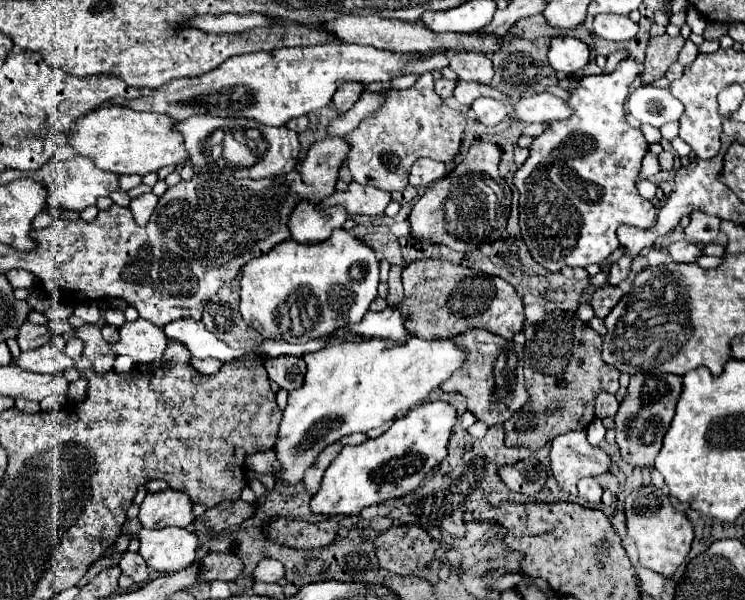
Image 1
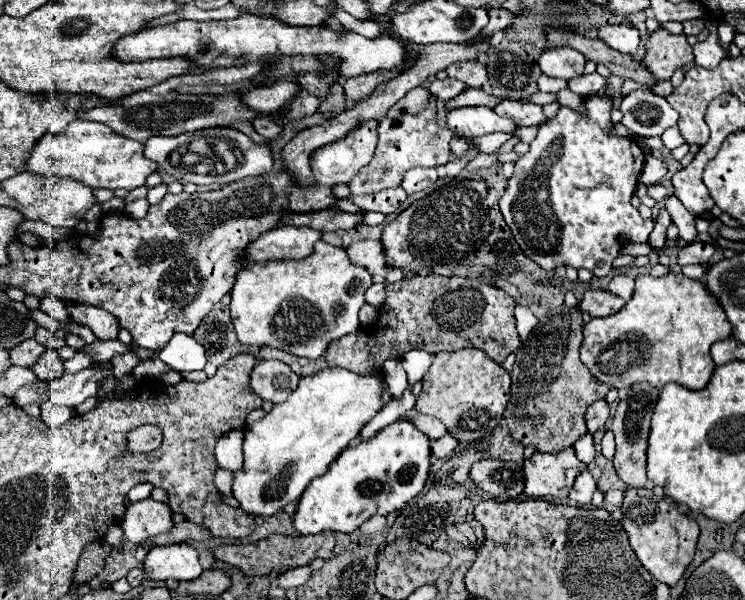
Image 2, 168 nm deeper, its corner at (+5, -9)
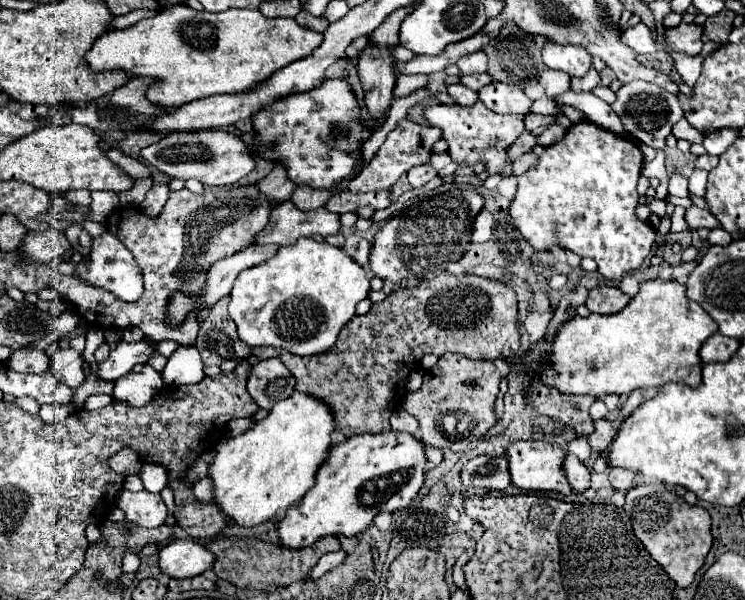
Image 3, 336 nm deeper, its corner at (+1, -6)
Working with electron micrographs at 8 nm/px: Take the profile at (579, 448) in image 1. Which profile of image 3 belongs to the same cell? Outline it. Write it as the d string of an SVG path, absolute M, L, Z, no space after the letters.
M518 441L508 449L510 475L512 483L526 491L558 491L562 495L570 495L570 483L564 473L564 457L566 453L558 445L542 443L542 441Z

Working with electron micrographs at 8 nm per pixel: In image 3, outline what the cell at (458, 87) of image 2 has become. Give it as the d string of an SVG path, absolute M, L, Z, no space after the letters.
M482 73L482 75L462 75L460 83L470 87L470 89L474 89L474 91L480 91L484 85L490 85L490 75L488 73Z

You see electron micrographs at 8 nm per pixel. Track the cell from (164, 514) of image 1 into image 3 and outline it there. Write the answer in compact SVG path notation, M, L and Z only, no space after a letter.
M122 491L118 507L126 513L126 519L138 527L160 527L166 521L166 505L158 493Z

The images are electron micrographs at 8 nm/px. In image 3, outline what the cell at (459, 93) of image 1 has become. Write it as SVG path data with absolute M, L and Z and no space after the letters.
M450 85L448 95L458 103L458 105L474 105L478 101L478 93L472 89L466 89L464 85Z

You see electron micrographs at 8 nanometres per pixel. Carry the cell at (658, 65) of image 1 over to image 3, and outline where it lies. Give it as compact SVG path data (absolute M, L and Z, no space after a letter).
M680 23L678 27L664 29L664 41L670 51L700 55L702 51L702 27L694 23Z

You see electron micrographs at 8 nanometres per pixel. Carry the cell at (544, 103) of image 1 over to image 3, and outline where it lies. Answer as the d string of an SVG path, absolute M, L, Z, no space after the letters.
M486 85L484 89L478 91L480 101L492 109L494 113L518 113L518 115L528 115L532 101L526 97L526 93L516 87L516 85Z

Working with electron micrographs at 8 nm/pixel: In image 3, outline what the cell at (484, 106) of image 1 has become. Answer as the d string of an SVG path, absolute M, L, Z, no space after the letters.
M476 101L472 107L434 105L434 107L424 109L424 115L430 121L430 125L442 129L442 139L448 141L448 151L450 151L452 159L468 161L470 165L484 159L484 161L488 161L490 173L504 171L504 167L506 167L504 175L512 173L512 165L506 163L504 151L524 131L524 121L522 121L524 117L522 115L494 113L494 111L486 109L486 105L482 105L482 101Z

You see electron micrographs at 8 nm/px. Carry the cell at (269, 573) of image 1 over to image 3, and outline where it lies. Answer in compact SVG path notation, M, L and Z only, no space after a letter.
M338 551L338 553L326 553L326 555L316 563L316 567L308 573L308 579L310 579L310 581L320 579L326 571L332 571L334 567L338 567L338 565L344 561L344 557L346 557L344 551Z

